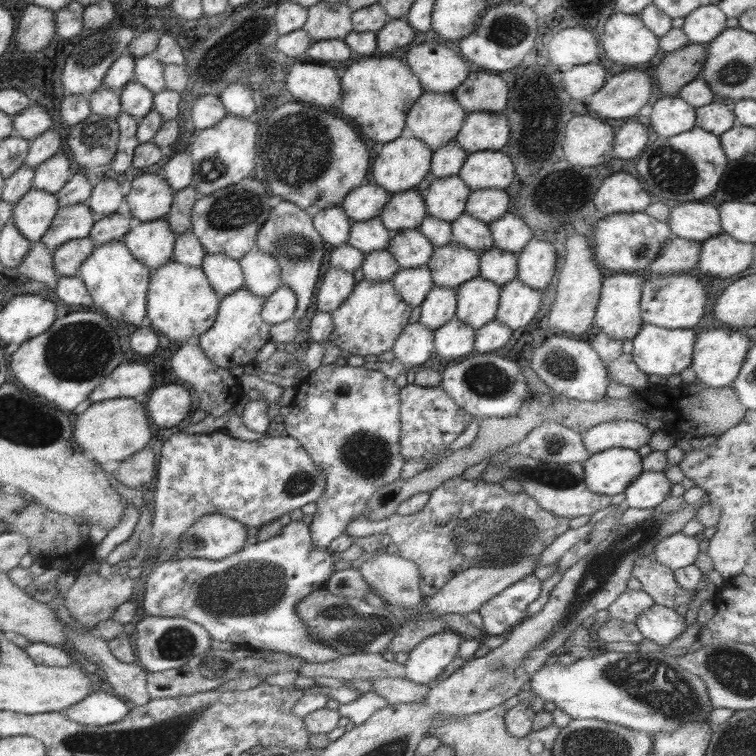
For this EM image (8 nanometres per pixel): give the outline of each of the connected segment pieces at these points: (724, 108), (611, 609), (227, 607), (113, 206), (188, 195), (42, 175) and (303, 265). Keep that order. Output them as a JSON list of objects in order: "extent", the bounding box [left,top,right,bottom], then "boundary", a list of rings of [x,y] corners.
[{"extent":[696,101,737,136],"boundary":[[[712,101],[710,104],[696,108],[697,126],[720,136],[728,132],[737,120],[730,105]]]},{"extent":[607,590,654,623],"boundary":[[[644,590],[625,591],[607,608],[611,619],[620,619],[628,623],[635,623],[636,618],[642,614],[646,608],[654,604],[653,596]]]},{"extent":[143,521,344,663],"boundary":[[[303,521],[290,522],[287,526],[284,526],[282,530],[280,530],[280,533],[276,534],[274,538],[264,540],[264,542],[258,541],[257,544],[246,545],[243,550],[240,550],[238,553],[234,553],[232,556],[228,556],[222,560],[210,561],[206,558],[195,557],[187,557],[184,558],[184,560],[171,560],[169,557],[170,552],[159,553],[159,560],[152,569],[152,573],[148,576],[148,581],[145,583],[146,593],[143,599],[143,608],[145,610],[144,615],[160,616],[162,618],[186,618],[191,622],[200,624],[200,626],[202,626],[202,628],[204,628],[214,640],[235,643],[241,648],[271,650],[274,652],[283,652],[287,655],[295,654],[302,657],[305,662],[308,663],[326,662],[329,660],[339,659],[342,655],[344,655],[337,651],[338,647],[328,646],[323,642],[312,639],[312,635],[310,635],[310,631],[308,631],[308,625],[300,620],[298,613],[295,611],[298,602],[300,602],[303,598],[306,598],[308,594],[320,588],[324,588],[327,578],[336,572],[335,564],[337,562],[337,555],[333,552],[330,550],[322,551],[322,549],[316,549],[316,547],[312,545],[311,530],[308,524],[305,524]]]},{"extent":[86,174,125,221],"boundary":[[[108,174],[93,187],[86,203],[92,209],[96,221],[125,208],[125,196],[120,188],[120,179],[121,177],[115,174]]]},{"extent":[166,184,203,235],"boundary":[[[192,184],[182,190],[175,191],[174,202],[166,219],[177,235],[191,228],[193,204],[202,196],[203,194],[198,192],[198,189]]]},{"extent":[33,153,72,194],"boundary":[[[56,153],[35,169],[33,187],[38,190],[57,194],[57,192],[70,180],[72,162],[63,153]]]},{"extent":[257,200,331,324],"boundary":[[[281,200],[277,206],[272,207],[266,222],[257,234],[257,246],[260,251],[272,255],[281,268],[281,277],[297,296],[297,307],[293,321],[297,324],[305,316],[306,310],[314,298],[316,282],[320,276],[322,258],[331,248],[313,225],[313,217],[303,208],[287,200]]]}]

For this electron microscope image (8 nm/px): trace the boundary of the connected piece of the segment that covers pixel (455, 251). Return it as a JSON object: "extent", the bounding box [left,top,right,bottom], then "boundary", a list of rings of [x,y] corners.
{"extent":[427,240,481,289],"boundary":[[[455,240],[433,249],[427,265],[432,271],[436,286],[456,289],[463,282],[480,275],[481,255],[475,250],[470,250]]]}

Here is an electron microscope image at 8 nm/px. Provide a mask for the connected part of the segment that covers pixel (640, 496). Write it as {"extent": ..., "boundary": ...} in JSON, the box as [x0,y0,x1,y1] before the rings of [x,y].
{"extent":[624,471,672,508],"boundary":[[[644,471],[624,492],[629,508],[657,508],[671,496],[672,482],[665,471]]]}

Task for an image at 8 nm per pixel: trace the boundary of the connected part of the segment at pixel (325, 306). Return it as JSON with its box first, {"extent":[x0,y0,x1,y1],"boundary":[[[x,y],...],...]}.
{"extent":[316,266,356,313],"boundary":[[[332,266],[327,269],[320,282],[316,306],[318,310],[329,313],[350,296],[356,284],[353,273]]]}

